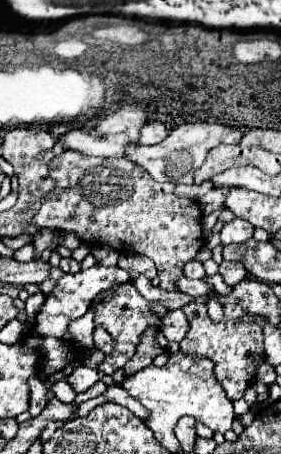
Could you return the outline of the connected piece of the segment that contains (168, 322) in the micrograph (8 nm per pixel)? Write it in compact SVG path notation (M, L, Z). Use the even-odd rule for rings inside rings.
M172 310L162 318L162 334L168 342L180 342L188 332L188 320L182 310Z

